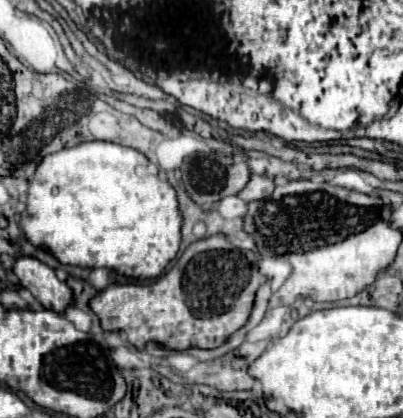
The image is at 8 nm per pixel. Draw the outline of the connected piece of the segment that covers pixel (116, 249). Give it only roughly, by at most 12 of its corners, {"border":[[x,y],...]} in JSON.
{"border":[[106,141],[46,155],[20,225],[60,263],[158,277],[174,187]]}

